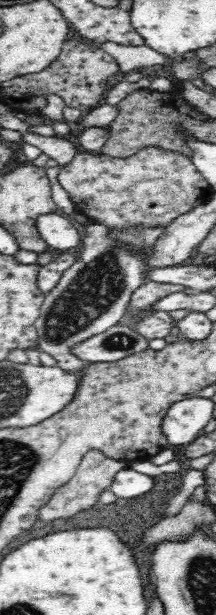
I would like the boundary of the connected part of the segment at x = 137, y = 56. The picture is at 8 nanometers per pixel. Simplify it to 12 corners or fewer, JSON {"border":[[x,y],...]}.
{"border":[[109,41],[100,47],[123,74],[174,61],[145,44]]}

